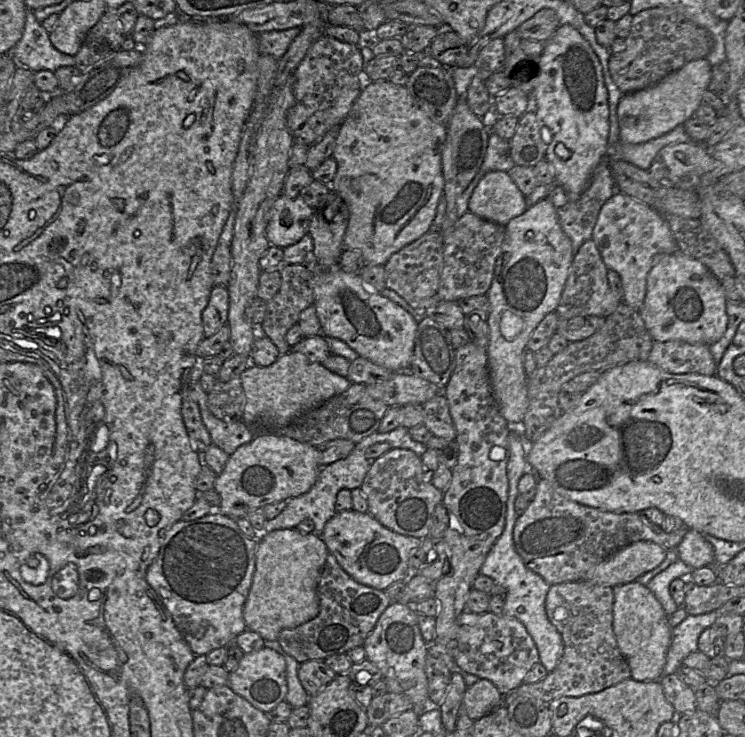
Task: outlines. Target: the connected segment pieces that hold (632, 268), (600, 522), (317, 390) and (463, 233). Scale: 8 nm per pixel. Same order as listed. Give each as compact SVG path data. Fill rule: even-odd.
M616 191L601 207L592 239L609 270L617 272L623 285L622 302L639 310L646 295L647 275L660 254L679 250L665 217L655 208Z
M538 478L535 496L525 512L516 519L513 540L525 566L550 585L555 585L583 580L587 572L599 563L637 541L650 541L665 550L676 549L689 530L683 526L670 533L655 532L647 525L647 520L641 513L615 513L579 504L558 493L547 480Z
M289 351L270 366L250 366L240 375L246 404L242 421L256 434L277 433L305 412L317 408L330 398L341 394L351 384L347 377L339 376L321 363L311 362L304 354Z
M471 212L463 214L444 237L444 257L437 296L445 301L457 302L471 296L485 295L491 285L495 262L505 237L505 226L485 220Z

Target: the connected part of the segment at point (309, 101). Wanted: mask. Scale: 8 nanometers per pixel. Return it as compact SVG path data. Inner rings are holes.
M323 35L310 48L294 73L295 104L287 114L288 128L295 141L312 146L349 114L365 84L364 61L355 44Z

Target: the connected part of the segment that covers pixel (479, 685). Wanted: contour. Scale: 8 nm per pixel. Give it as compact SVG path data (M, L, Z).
M479 679L468 687L463 698L463 707L468 717L476 721L501 705L503 698L490 680Z

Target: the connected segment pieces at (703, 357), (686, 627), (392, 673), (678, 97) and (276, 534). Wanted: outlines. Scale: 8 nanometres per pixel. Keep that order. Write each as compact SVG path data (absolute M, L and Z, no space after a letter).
M681 340L654 341L648 362L673 374L714 376L717 372L717 363L708 345Z
M716 611L700 615L688 614L679 625L672 629L662 677L675 673L683 665L683 660L698 650L699 636L705 629L711 627L716 619Z
M393 602L381 614L363 645L367 660L382 672L388 691L407 696L418 713L431 706L425 671L428 645L421 635L414 606Z
M706 58L691 61L667 75L658 83L643 90L624 94L617 106L619 141L627 144L640 144L658 138L677 126L682 126L695 116L697 108L703 103L703 94L708 89L712 77L712 65Z
M296 528L274 530L266 535L258 533L255 572L243 609L246 630L258 633L266 641L273 641L278 639L282 630L295 628L315 618L320 609L317 587L328 554L322 537L302 533Z

